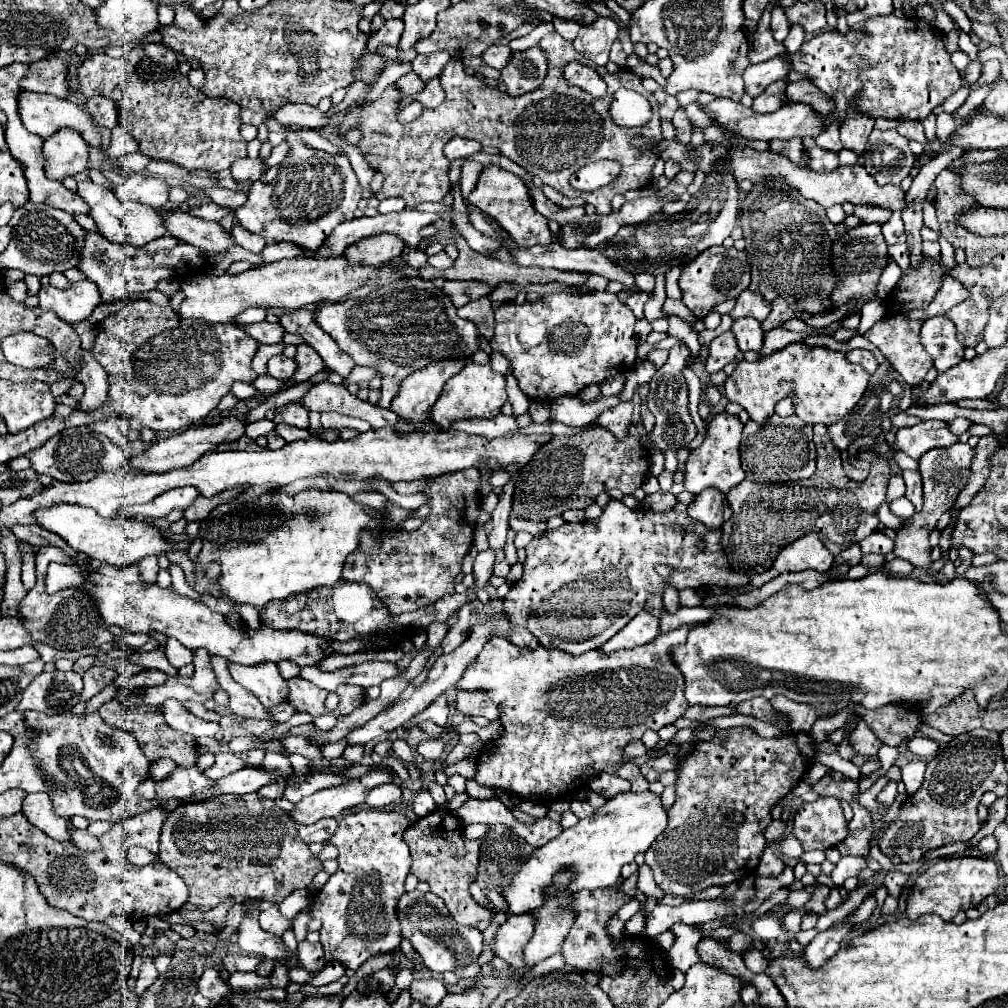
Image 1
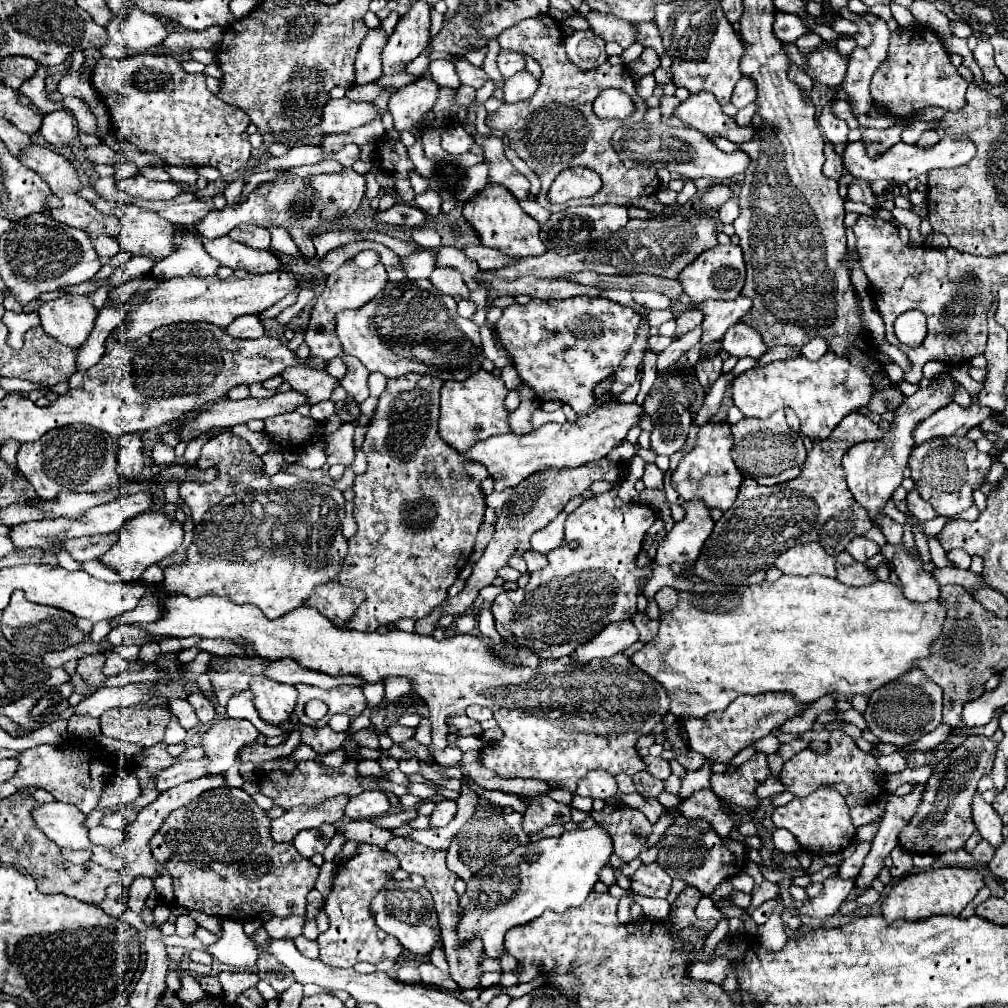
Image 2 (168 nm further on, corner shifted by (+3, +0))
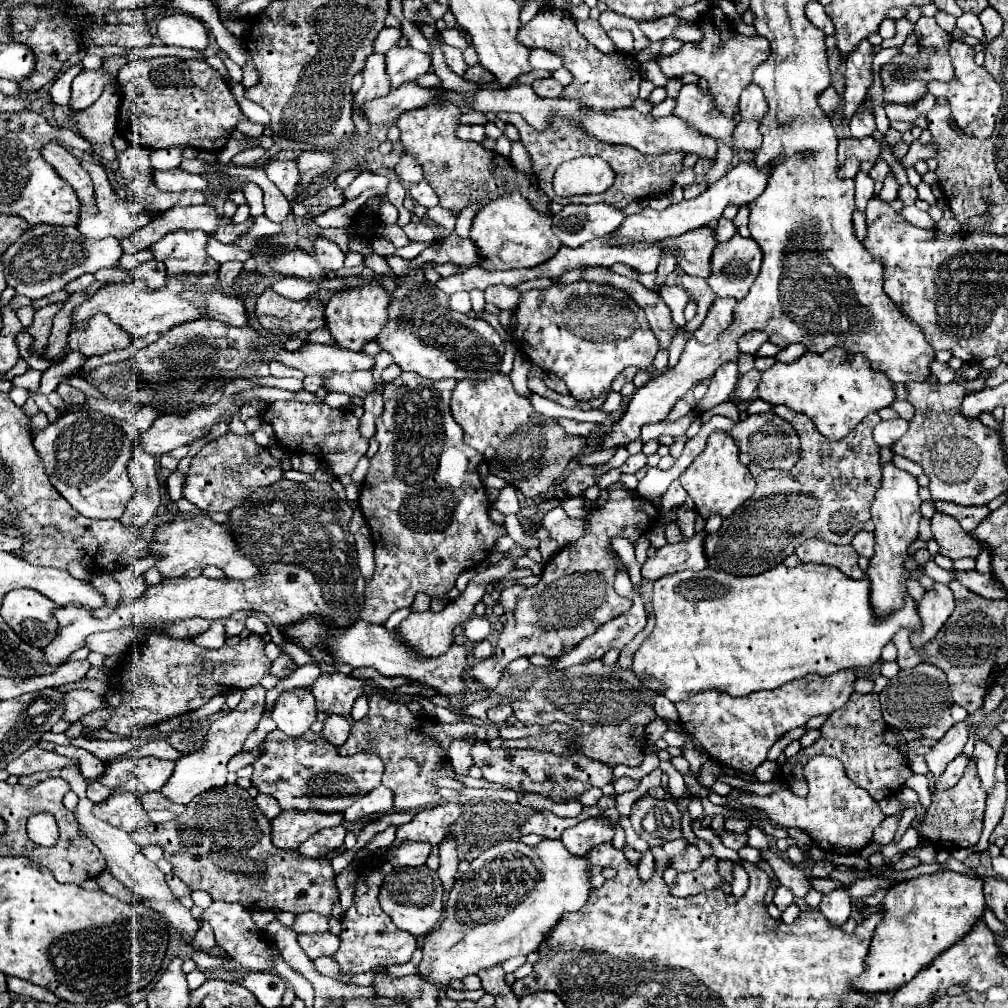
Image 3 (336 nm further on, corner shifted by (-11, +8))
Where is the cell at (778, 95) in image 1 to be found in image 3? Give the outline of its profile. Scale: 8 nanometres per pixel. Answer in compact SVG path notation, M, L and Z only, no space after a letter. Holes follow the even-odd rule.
M740 120L734 132L734 148L738 150L756 150L760 146L758 120Z

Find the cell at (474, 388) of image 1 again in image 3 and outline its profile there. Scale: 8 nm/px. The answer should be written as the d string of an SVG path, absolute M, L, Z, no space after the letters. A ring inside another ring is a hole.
M496 372L488 380L480 380L480 384L472 384L470 380L460 380L452 392L450 410L454 420L464 428L464 442L486 456L486 462L490 464L490 474L508 480L508 484L516 486L524 496L534 498L546 494L546 490L566 472L568 462L582 454L582 448L586 444L586 438L570 436L556 424L556 420L538 414L528 398L518 396L514 392L508 374Z

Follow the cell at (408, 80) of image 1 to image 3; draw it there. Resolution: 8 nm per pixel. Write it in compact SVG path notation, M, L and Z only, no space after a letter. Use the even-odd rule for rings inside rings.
M306 150L298 156L298 168L304 174L302 182L308 182L310 178L318 174L330 174L334 168L334 154L326 150Z

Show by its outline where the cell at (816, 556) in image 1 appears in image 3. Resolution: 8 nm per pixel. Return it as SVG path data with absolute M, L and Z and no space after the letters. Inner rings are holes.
M810 538L796 548L796 556L800 558L800 562L834 566L854 580L864 578L864 574L858 568L858 562L856 562L858 554L852 546L836 546L836 544L828 544L826 540Z

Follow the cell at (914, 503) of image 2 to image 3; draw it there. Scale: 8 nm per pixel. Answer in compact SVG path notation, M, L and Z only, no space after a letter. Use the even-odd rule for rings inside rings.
M934 500L934 506L938 512L942 514L948 514L952 518L956 518L960 522L960 526L966 530L966 532L972 532L980 520L984 520L990 510L986 506L974 506L974 508L968 508L968 506L958 506L958 504L948 504L944 500Z

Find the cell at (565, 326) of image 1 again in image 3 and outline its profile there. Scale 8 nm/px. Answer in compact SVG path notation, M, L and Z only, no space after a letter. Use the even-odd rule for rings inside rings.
M586 280L522 294L512 338L538 368L562 378L570 394L582 402L608 390L624 368L650 366L658 352L644 310L626 292Z

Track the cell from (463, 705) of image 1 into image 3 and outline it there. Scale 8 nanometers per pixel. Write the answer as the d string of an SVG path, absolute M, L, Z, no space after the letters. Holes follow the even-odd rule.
M498 704L498 706L494 706L494 708L488 710L488 718L492 722L504 722L510 716L512 716L512 706L510 704Z

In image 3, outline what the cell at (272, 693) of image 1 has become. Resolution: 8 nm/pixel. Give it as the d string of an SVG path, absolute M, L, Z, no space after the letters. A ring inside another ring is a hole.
M292 688L278 696L272 720L278 730L288 736L300 736L310 730L310 724L316 720L316 706L310 688Z

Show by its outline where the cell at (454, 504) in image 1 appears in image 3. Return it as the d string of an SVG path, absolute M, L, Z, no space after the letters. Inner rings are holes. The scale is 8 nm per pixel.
M402 372L396 380L384 386L384 414L376 420L376 440L380 450L370 460L370 470L360 490L360 508L372 530L376 568L374 576L366 580L364 606L360 618L370 624L384 624L394 610L408 608L418 592L436 598L442 606L450 604L446 596L456 578L486 560L494 542L506 534L490 516L490 500L486 486L478 472L484 456L464 444L464 430L450 414L450 394L454 380L424 380L416 372Z

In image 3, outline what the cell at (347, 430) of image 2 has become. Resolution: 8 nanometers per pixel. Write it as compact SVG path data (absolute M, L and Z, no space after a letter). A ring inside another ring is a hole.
M274 402L268 406L268 412L262 416L272 424L278 442L290 452L308 452L318 456L324 464L330 466L334 476L352 474L358 460L368 450L368 440L364 440L358 432L360 420L350 410L334 410L326 404L300 404L300 402Z

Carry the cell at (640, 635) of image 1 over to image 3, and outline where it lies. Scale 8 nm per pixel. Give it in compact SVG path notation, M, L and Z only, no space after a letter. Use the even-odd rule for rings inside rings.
M634 596L634 604L628 612L600 626L592 636L588 636L576 648L572 648L570 654L562 654L560 658L556 658L552 668L564 670L572 664L586 664L590 660L598 660L610 648L624 648L640 630L644 630L644 626L646 626L644 606L640 596Z

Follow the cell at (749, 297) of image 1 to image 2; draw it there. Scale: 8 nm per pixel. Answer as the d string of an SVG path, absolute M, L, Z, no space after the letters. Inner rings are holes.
M738 296L736 300L704 300L704 302L694 302L688 298L688 302L704 314L702 322L702 344L708 344L710 340L720 340L726 330L742 318L752 308L752 300Z

